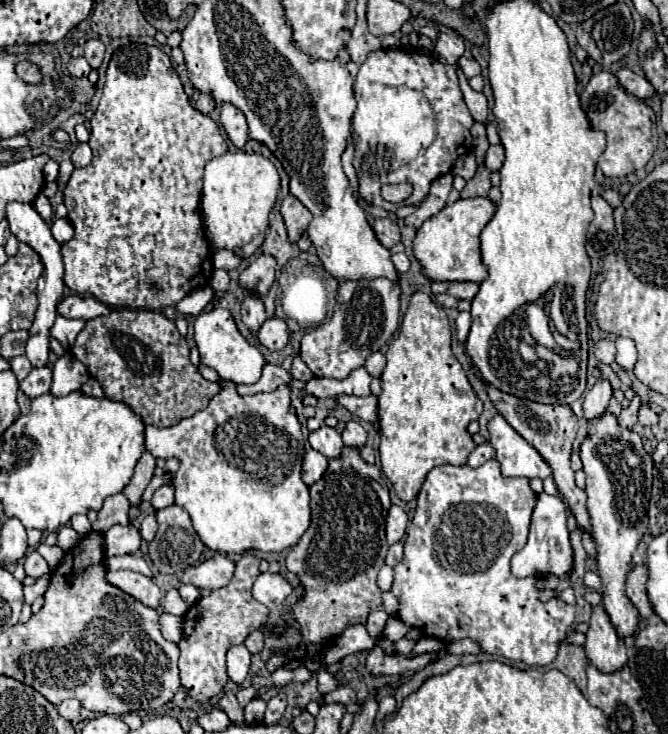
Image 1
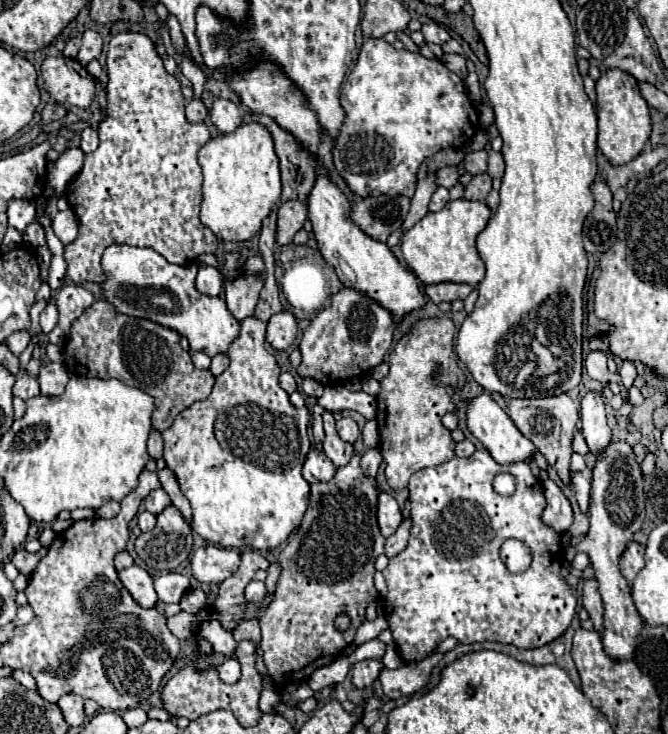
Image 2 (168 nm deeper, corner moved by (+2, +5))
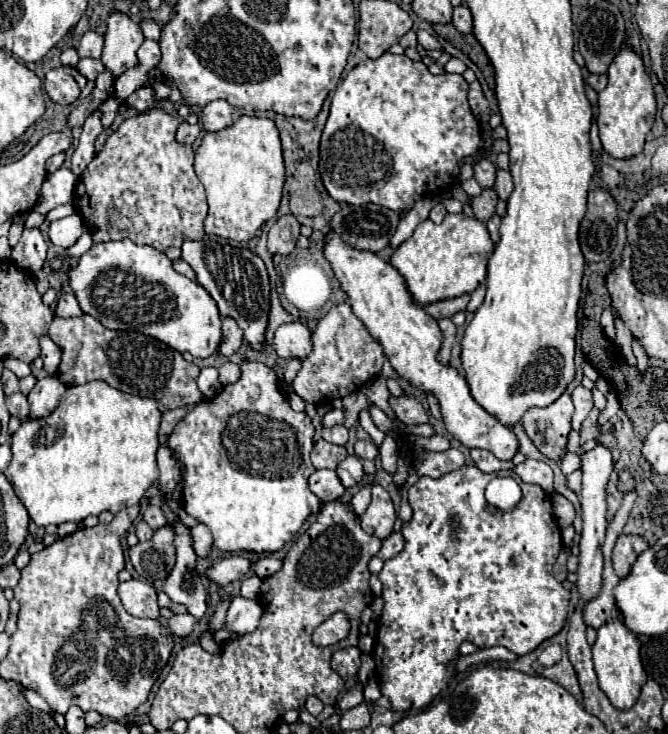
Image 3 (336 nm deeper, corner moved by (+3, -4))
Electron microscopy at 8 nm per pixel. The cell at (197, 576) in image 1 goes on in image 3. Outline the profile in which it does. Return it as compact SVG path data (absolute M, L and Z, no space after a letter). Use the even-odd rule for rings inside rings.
M229 556L223 560L217 560L209 570L207 570L207 578L225 586L229 582L241 580L243 576L247 576L251 570L251 560L243 558L243 556Z

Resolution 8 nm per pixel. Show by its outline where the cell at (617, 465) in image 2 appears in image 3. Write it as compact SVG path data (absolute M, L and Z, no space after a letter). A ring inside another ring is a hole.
M615 614L611 622L597 630L597 642L593 644L593 662L599 678L599 688L607 694L609 702L617 710L633 708L633 704L639 700L641 684L645 684L647 676L639 656L639 640L633 632L629 632L629 628L625 628L623 618L619 614Z

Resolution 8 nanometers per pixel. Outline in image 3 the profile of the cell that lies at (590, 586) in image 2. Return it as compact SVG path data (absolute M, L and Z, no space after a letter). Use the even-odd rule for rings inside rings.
M597 444L591 452L587 452L581 458L581 468L583 468L583 486L581 486L581 518L583 518L583 532L581 532L581 542L579 542L579 568L577 568L577 588L581 594L583 602L589 602L591 598L595 598L601 590L601 574L603 574L603 554L601 554L601 546L605 540L605 528L607 528L607 520L605 520L605 512L607 512L607 480L609 474L613 470L613 458L607 446Z

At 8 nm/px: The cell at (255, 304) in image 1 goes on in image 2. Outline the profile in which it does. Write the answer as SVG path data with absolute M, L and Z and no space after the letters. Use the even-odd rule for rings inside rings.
M246 317L242 323L242 329L240 329L240 337L230 345L230 351L228 351L228 357L230 357L230 365L228 369L216 377L216 383L212 387L212 393L204 399L204 401L198 401L194 403L192 407L184 409L172 423L170 429L162 431L162 439L164 439L164 461L166 465L176 473L176 479L180 483L180 491L184 493L184 497L190 501L192 505L192 529L202 537L206 539L208 543L216 543L216 545L222 545L222 547L228 547L228 549L240 549L240 547L252 547L252 549L274 549L278 547L280 543L284 543L288 539L288 535L302 523L304 519L304 513L308 509L308 497L310 497L310 485L306 483L306 479L302 477L302 463L310 451L310 441L306 437L306 425L310 421L308 417L308 409L302 407L302 409L296 409L290 401L288 401L288 393L280 387L278 383L278 375L280 375L280 367L276 365L276 359L274 355L270 355L266 349L264 349L264 337L266 337L266 323L262 323L260 319L256 317ZM302 419L302 425L304 425L304 431L302 431L302 441L300 441L300 435L298 435L298 421Z

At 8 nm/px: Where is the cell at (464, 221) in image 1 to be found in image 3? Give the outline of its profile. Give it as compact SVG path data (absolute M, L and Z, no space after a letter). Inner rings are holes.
M447 214L441 224L423 220L413 236L395 248L389 264L405 278L413 302L425 306L477 290L487 278L489 252L493 252L493 242L483 222L465 214Z

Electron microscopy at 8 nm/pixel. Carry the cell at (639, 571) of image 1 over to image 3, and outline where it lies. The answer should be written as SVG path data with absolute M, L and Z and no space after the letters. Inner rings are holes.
M621 534L615 542L611 560L613 560L613 568L617 572L619 578L625 578L633 566L633 562L637 560L637 556L647 550L649 544L643 536L637 534Z

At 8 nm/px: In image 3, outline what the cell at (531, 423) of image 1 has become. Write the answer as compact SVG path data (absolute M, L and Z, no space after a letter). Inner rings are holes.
M563 392L553 404L525 412L521 424L537 450L547 458L559 462L567 446L567 434L571 432L571 416L573 402L571 396Z

